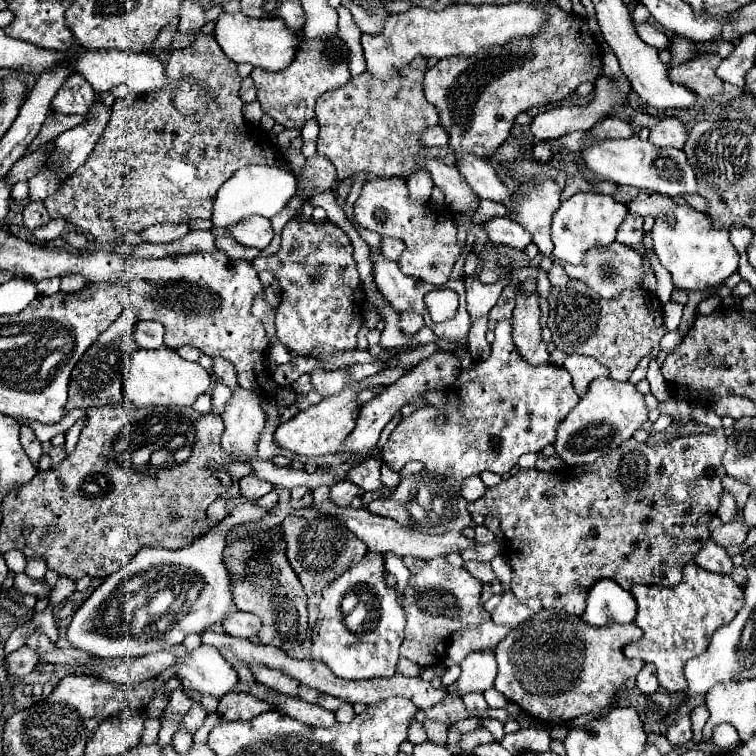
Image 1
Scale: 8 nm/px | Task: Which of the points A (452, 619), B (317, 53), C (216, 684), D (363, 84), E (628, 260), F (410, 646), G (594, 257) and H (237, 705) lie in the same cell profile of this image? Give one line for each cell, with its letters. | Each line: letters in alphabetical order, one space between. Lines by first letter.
A F
B
C
D
E G
H

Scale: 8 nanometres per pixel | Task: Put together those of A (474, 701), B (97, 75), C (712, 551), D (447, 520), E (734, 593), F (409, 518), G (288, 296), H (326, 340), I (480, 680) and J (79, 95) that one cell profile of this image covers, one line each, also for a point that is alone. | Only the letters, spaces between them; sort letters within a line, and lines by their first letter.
A
B
C
D F
E
G H
I
J

